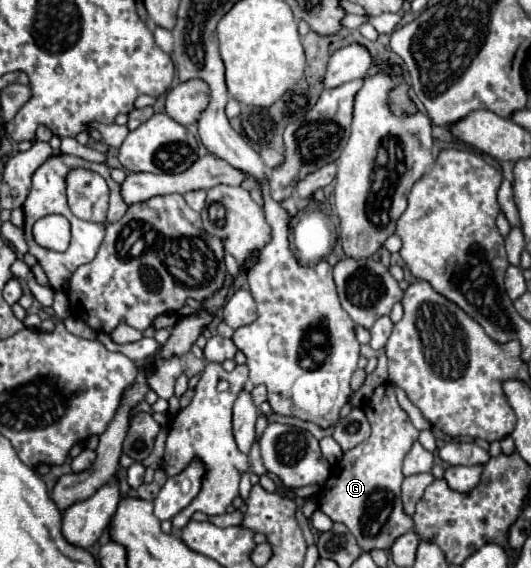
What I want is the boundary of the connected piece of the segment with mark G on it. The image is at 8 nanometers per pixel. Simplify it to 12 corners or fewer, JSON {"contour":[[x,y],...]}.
{"contour":[[378,386],[372,434],[344,452],[318,508],[364,552],[414,528],[402,460],[418,430]]}

